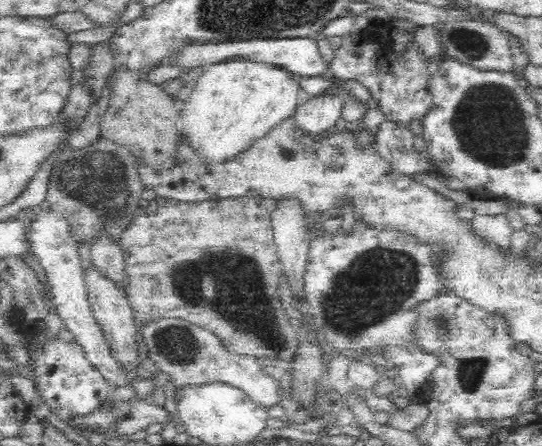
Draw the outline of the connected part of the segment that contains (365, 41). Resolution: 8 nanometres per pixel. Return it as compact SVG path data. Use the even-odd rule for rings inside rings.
M370 25L363 31L346 35L341 47L334 50L334 57L328 67L333 77L340 81L361 82L369 90L371 97L377 101L387 120L408 125L411 121L419 122L420 117L431 107L428 77L442 61L442 55L435 61L424 61L412 41L407 43L405 53L395 55L388 26Z

